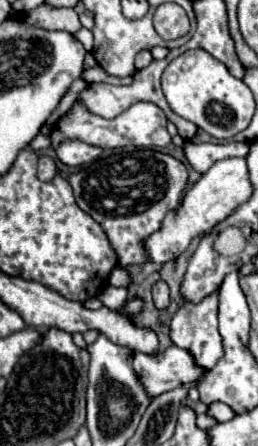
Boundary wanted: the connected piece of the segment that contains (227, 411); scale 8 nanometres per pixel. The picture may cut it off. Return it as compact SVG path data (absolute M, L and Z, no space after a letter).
M212 402L212 404L208 406L206 414L208 414L208 416L212 416L212 418L216 418L218 422L228 422L230 418L234 418L232 408L230 408L230 406L224 406L222 402Z

